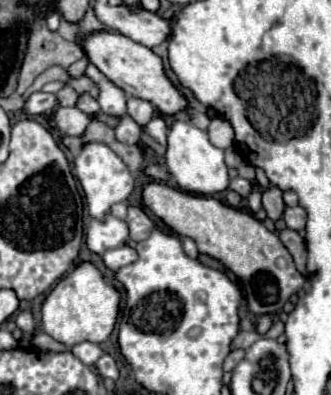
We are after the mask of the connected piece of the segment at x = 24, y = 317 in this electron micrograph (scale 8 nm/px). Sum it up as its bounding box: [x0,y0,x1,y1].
[16,312,34,336]

